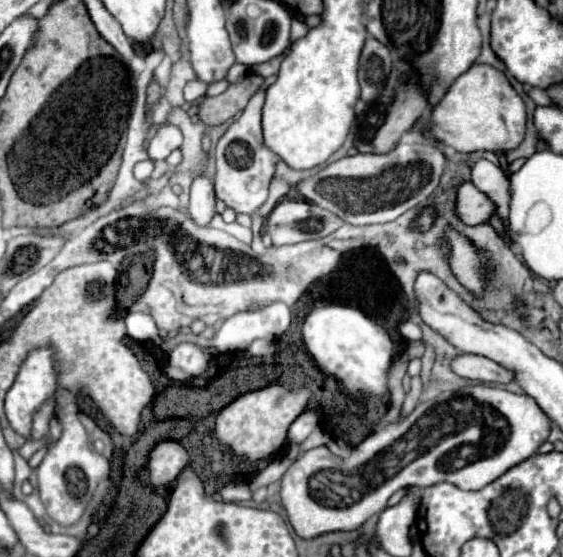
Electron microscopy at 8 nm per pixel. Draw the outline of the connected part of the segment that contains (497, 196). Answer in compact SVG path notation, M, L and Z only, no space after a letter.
M480 159L472 167L472 183L484 191L498 207L496 215L508 217L508 201L510 201L510 181L502 171L496 171L496 165L492 165L486 159Z

